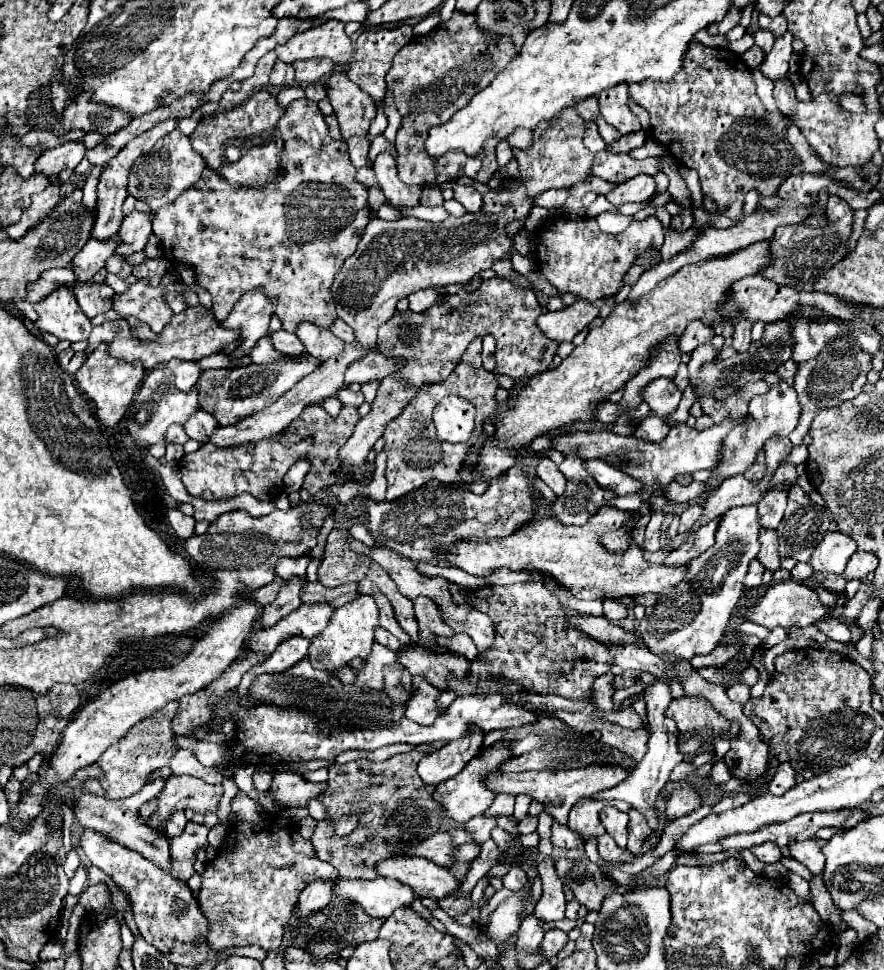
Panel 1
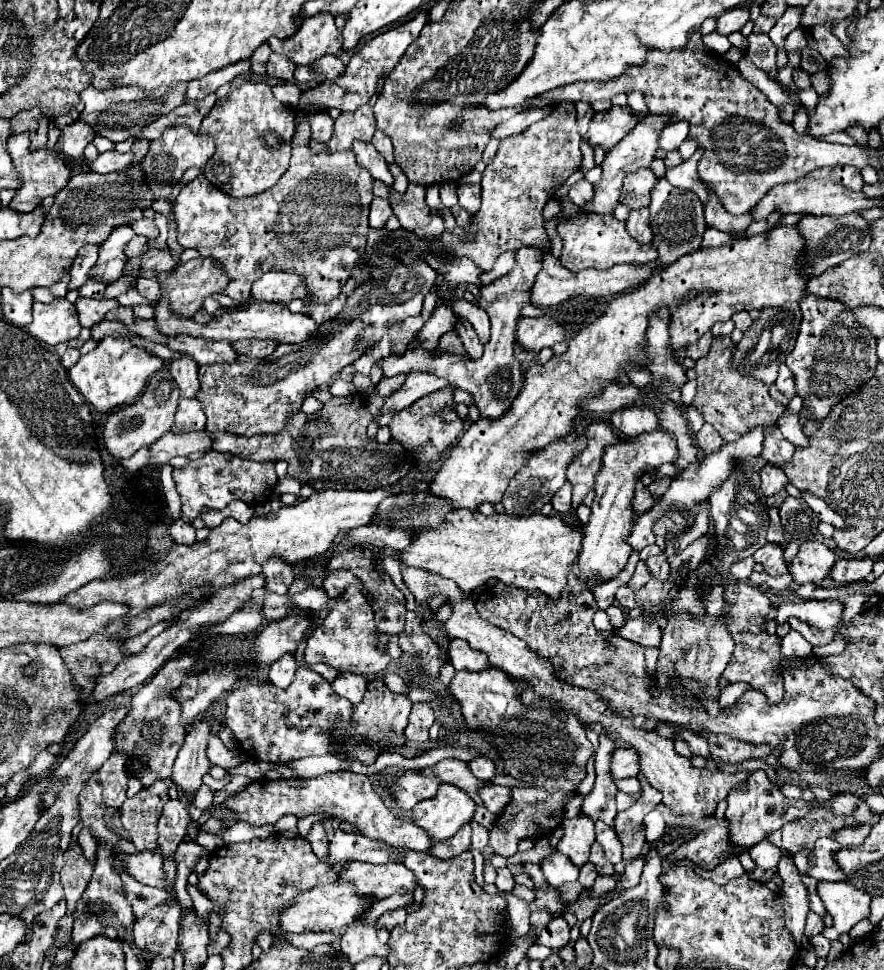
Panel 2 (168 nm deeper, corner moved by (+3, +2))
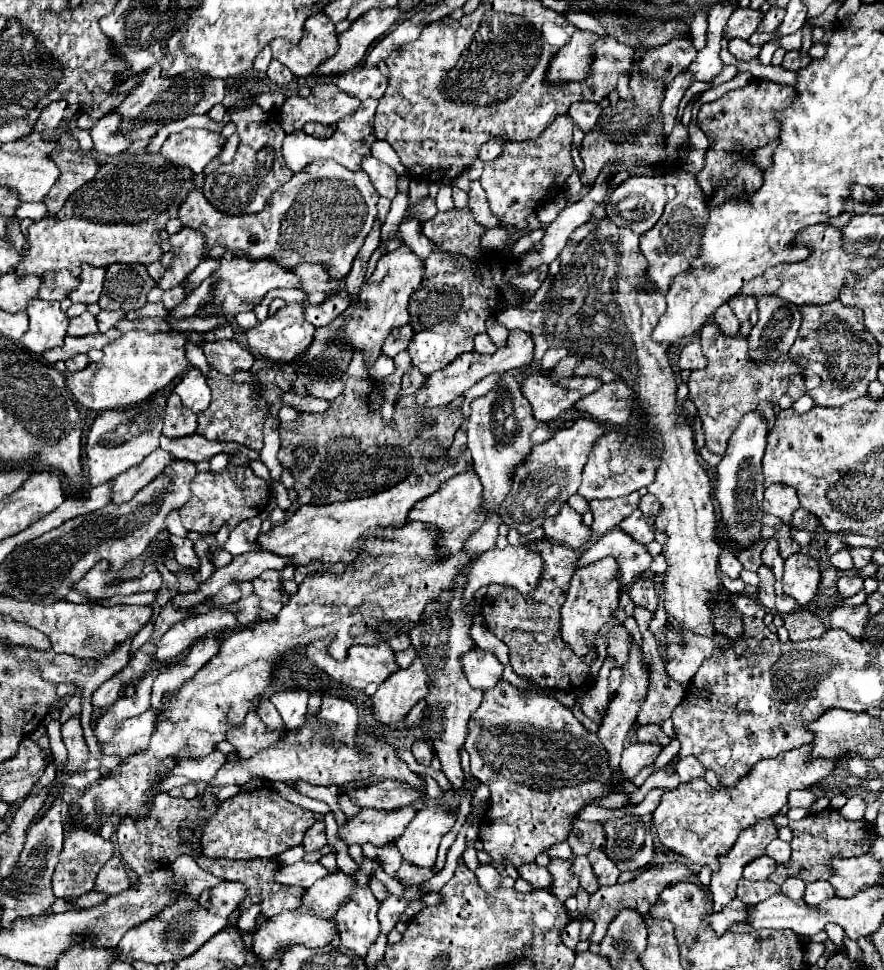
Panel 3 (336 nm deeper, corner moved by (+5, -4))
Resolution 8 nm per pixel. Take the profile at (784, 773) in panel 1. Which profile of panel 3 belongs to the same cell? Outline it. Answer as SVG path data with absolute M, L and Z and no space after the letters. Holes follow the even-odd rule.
M793 790L793 792L789 792L789 806L791 808L795 808L795 806L809 808L813 804L813 800L815 800L815 794L811 790Z

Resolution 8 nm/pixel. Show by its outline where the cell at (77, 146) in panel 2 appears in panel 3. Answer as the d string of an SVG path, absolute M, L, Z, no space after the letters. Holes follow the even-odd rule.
M115 112L103 116L89 132L91 132L91 138L93 138L93 146L95 146L95 152L103 158L115 158L119 156L121 152L127 150L129 146L129 140L125 140L123 136L117 134L117 124L119 124L121 116L117 116Z

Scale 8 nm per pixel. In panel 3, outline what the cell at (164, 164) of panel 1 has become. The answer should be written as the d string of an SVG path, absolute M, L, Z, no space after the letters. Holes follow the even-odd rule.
M183 130L171 134L161 148L167 162L177 166L187 166L193 172L203 172L203 168L221 152L223 140L217 132L209 130Z

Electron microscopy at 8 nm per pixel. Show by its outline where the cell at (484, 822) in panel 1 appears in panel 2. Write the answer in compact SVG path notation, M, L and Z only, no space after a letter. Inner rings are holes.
M465 824L453 838L435 844L435 846L429 850L429 854L435 854L435 858L443 858L443 860L447 860L447 858L455 858L455 856L459 856L469 844L471 844L469 824Z

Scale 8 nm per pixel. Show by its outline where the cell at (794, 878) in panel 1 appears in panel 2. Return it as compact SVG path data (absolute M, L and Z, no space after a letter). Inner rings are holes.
M808 912L804 933L810 938L818 935L825 928L822 918L814 912Z

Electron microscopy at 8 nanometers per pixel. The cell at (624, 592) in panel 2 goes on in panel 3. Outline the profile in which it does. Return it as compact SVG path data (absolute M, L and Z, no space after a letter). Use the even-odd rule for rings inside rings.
M623 590L621 592L621 600L619 600L619 606L615 613L615 617L620 624L629 617L633 616L633 611L635 608L635 604L633 604L633 600L629 598L629 594L627 594L627 590Z

